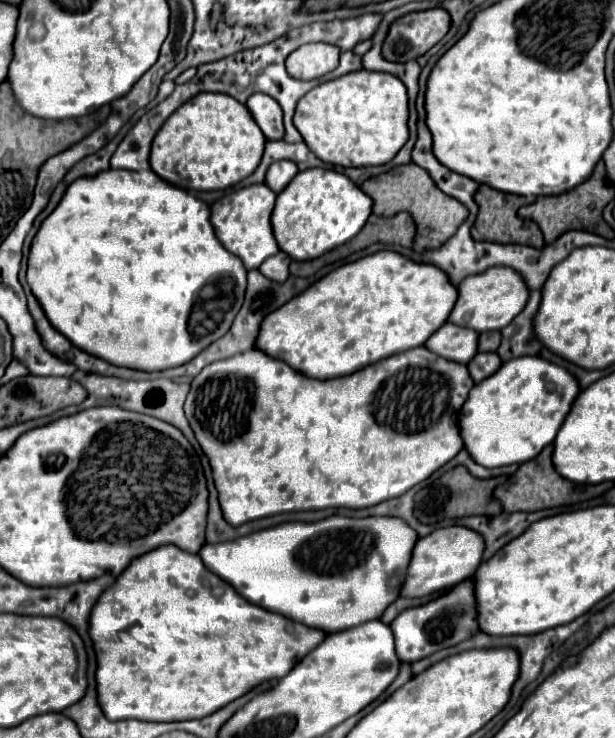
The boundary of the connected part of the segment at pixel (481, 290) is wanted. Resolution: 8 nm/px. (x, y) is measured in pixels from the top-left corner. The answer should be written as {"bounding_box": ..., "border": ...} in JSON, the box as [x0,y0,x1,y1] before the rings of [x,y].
{"bounding_box":[447,268,529,332],"border":[[[489,268],[479,276],[467,276],[467,280],[457,286],[457,292],[459,298],[455,302],[455,310],[451,310],[447,320],[451,324],[467,326],[475,332],[505,328],[523,310],[529,294],[521,276],[511,268]]]}

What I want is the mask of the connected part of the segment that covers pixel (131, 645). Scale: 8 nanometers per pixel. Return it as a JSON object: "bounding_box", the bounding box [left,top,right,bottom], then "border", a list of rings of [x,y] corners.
{"bounding_box":[89,546,325,722],"border":[[[159,546],[137,556],[137,560],[117,576],[91,610],[89,636],[97,656],[97,696],[103,714],[109,720],[137,718],[147,722],[205,718],[253,686],[287,676],[287,672],[325,638],[321,630],[295,624],[281,614],[249,604],[227,582],[201,566],[197,554],[183,552],[175,546]]]}

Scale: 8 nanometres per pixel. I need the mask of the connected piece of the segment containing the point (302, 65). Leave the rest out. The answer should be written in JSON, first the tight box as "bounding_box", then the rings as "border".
{"bounding_box":[287,42,341,80],"border":[[[327,42],[303,44],[299,50],[289,54],[287,72],[293,78],[313,80],[335,70],[339,64],[339,56],[341,50],[335,44],[327,44]]]}

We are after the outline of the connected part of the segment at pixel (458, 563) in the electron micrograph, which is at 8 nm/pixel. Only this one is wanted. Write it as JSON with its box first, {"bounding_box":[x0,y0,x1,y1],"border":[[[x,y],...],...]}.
{"bounding_box":[399,526,483,598],"border":[[[449,526],[449,528],[441,528],[431,532],[425,538],[419,538],[413,554],[411,554],[411,562],[399,592],[399,598],[423,598],[423,596],[431,596],[437,594],[441,590],[447,590],[459,582],[463,582],[465,578],[473,576],[479,562],[481,562],[481,554],[483,554],[483,538],[467,528],[461,526]]]}

